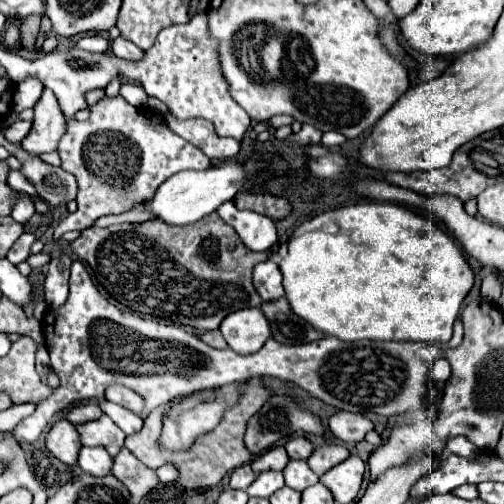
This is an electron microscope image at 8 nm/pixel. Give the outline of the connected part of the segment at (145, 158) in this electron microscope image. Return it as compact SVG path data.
M121 95L103 97L91 105L87 121L67 121L67 131L59 141L61 167L77 177L79 209L54 226L56 247L63 233L87 229L101 215L129 211L135 203L149 199L157 187L183 169L207 169L211 161L189 141L175 135L165 123L153 123L141 107L127 103Z

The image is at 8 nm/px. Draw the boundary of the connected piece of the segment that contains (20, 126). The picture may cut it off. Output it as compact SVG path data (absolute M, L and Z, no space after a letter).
M15 121L11 127L5 129L5 137L11 143L19 143L31 129L31 121Z

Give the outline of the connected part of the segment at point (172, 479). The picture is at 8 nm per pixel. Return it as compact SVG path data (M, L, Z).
M167 463L165 467L159 467L157 475L161 483L175 483L179 479L179 471L171 463Z

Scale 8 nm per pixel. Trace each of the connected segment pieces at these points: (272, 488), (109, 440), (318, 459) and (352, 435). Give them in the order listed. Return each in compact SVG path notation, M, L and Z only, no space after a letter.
M265 471L259 473L257 479L247 487L247 493L251 497L271 497L277 489L281 489L283 483L283 475L277 471Z
M103 415L97 421L79 425L77 431L81 435L83 445L105 447L109 455L117 455L123 447L123 441L125 441L125 433L107 415Z
M325 443L325 445L317 447L317 449L311 453L311 457L307 459L307 463L309 463L309 467L311 467L317 475L321 475L323 471L329 471L331 467L339 465L341 461L345 461L349 455L351 455L351 453L349 453L343 445Z
M337 411L329 417L329 429L337 439L345 443L359 443L365 439L365 433L373 429L373 423L361 413Z

